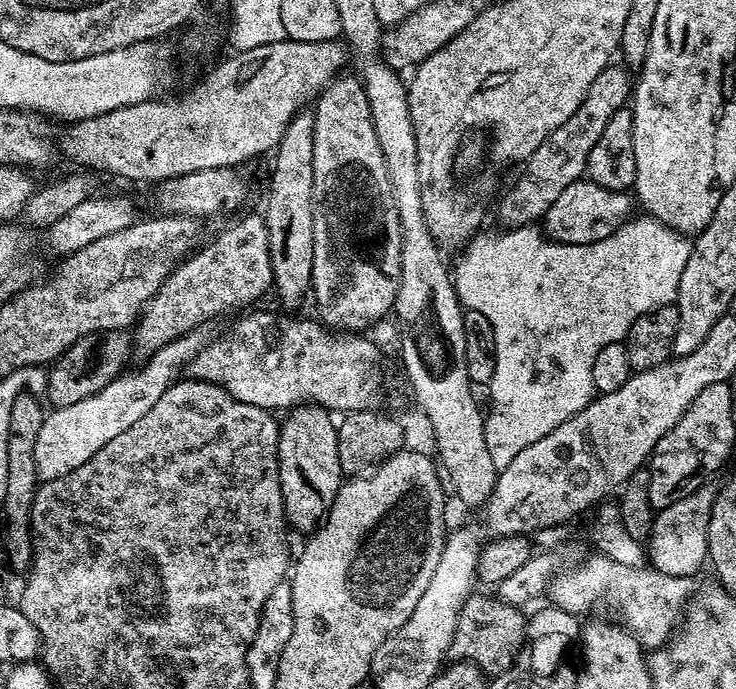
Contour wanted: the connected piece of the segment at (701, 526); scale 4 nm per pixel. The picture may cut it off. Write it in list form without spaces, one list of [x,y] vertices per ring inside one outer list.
[[[711,486],[700,488],[697,492],[680,497],[668,508],[659,509],[655,513],[656,521],[652,524],[652,541],[647,541],[646,556],[650,561],[651,567],[657,568],[662,574],[671,576],[695,577],[695,572],[700,567],[705,567],[708,560],[708,527],[712,518],[712,507],[716,503],[717,489]]]

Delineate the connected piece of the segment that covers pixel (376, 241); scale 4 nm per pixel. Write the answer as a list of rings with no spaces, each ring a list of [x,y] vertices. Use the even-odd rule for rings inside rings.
[[[339,73],[319,93],[314,102],[315,114],[314,132],[314,190],[312,191],[312,213],[314,214],[314,268],[311,271],[312,298],[316,300],[317,317],[325,327],[333,331],[343,331],[348,334],[365,331],[366,327],[378,321],[395,307],[398,286],[401,284],[401,220],[398,218],[397,203],[394,202],[393,187],[390,186],[389,171],[386,170],[385,158],[378,143],[377,131],[374,130],[371,108],[369,106],[364,85],[357,75]]]

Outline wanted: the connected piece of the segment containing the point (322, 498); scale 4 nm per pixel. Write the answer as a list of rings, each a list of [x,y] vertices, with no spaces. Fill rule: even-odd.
[[[302,404],[287,413],[288,421],[283,421],[280,430],[278,454],[280,458],[280,485],[284,499],[284,515],[287,523],[292,524],[303,534],[312,534],[324,523],[332,509],[342,483],[340,455],[338,454],[338,424],[333,413],[317,404]]]

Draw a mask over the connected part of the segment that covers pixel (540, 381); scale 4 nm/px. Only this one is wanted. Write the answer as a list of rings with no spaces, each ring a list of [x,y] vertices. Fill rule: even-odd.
[[[647,214],[626,221],[610,238],[589,244],[555,243],[536,226],[497,231],[489,236],[477,234],[468,241],[459,253],[456,268],[454,264],[454,283],[461,305],[482,314],[494,330],[496,365],[494,378],[486,388],[492,391],[496,412],[487,413],[484,433],[490,459],[499,470],[510,466],[526,446],[546,438],[550,430],[562,426],[592,401],[597,395],[594,358],[603,348],[621,343],[642,314],[675,305],[693,241]],[[575,260],[577,272],[572,272]]]

